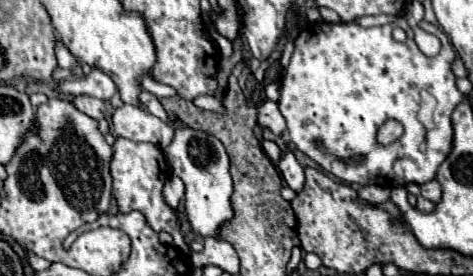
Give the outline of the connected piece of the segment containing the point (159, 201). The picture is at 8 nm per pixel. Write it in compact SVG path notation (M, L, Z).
M117 137L113 143L113 157L111 157L111 177L113 177L113 197L117 201L119 213L141 211L147 225L155 231L167 231L173 235L175 246L186 251L186 244L180 232L179 213L177 209L169 207L163 197L163 185L169 179L171 171L165 161L163 151L153 143L135 143L123 137Z

